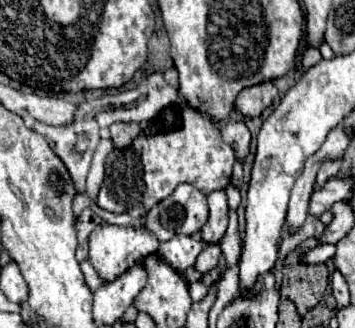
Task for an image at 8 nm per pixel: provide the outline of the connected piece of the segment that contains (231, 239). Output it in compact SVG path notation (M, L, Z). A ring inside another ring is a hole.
M229 211L229 227L227 227L225 237L219 241L219 245L227 259L227 267L237 265L239 255L241 255L241 237L237 231L237 213L235 211Z

